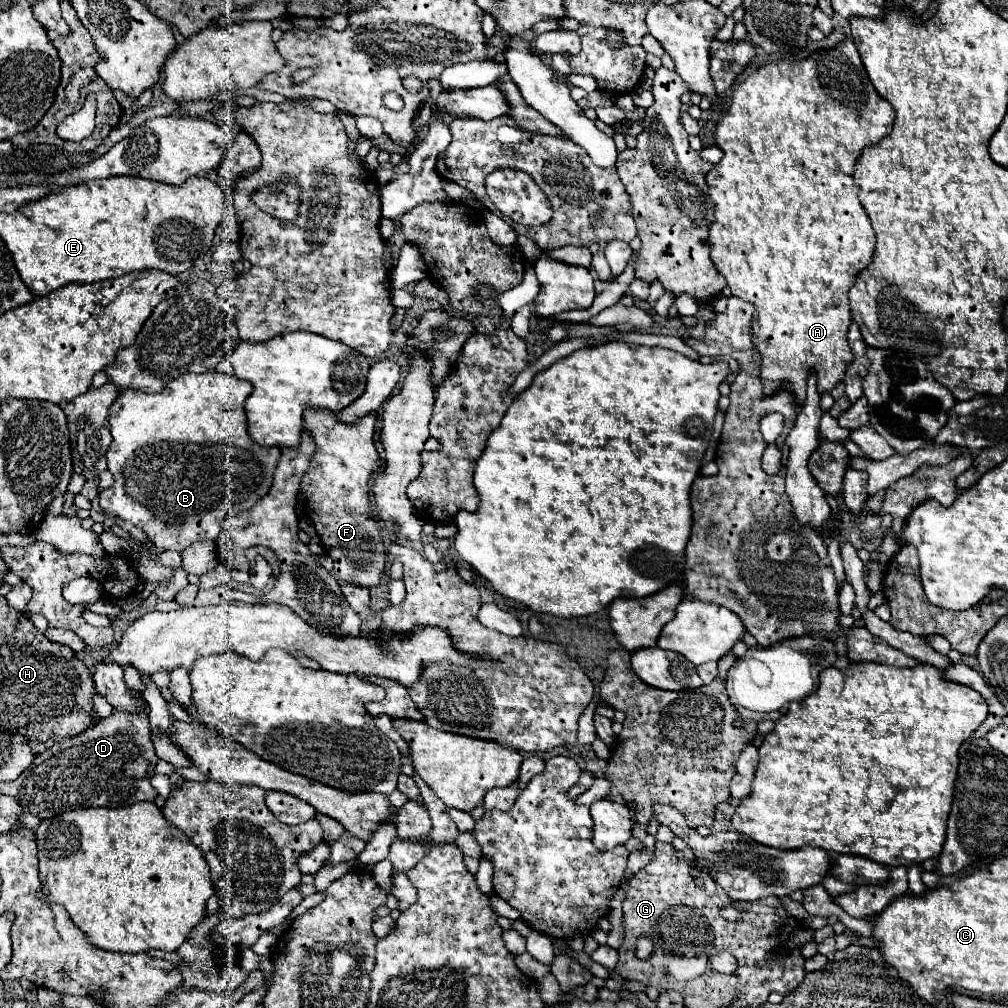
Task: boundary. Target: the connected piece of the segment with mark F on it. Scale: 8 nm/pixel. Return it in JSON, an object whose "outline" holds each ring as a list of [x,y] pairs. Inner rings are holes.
{"outline":[[[304,409],[304,429],[310,431],[316,441],[316,453],[310,459],[310,467],[300,483],[300,491],[306,497],[308,517],[316,533],[320,535],[326,553],[334,559],[332,575],[338,581],[354,583],[360,587],[378,585],[380,573],[386,567],[386,543],[382,543],[384,541],[382,527],[373,516],[368,499],[368,479],[372,471],[380,467],[380,455],[374,447],[374,425],[376,413],[368,413],[368,417],[362,417],[356,425],[342,425],[342,421],[336,421],[336,413],[332,413],[330,409]]]}

